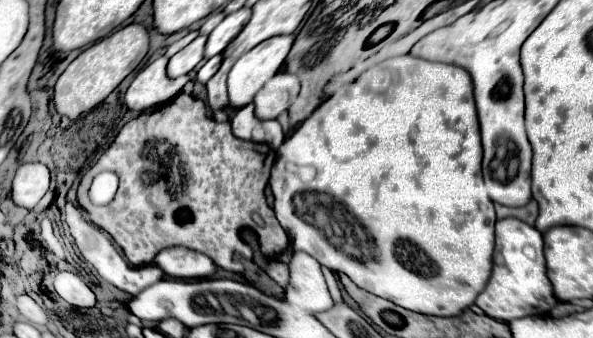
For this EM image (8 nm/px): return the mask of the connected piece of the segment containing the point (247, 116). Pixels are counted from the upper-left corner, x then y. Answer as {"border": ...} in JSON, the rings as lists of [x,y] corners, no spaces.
{"border":[[[251,103],[241,107],[233,115],[231,127],[233,127],[235,137],[255,141],[255,143],[267,143],[273,149],[277,149],[285,139],[285,135],[281,131],[281,125],[277,121],[261,121],[261,119],[257,119],[255,113],[253,113]]]}

